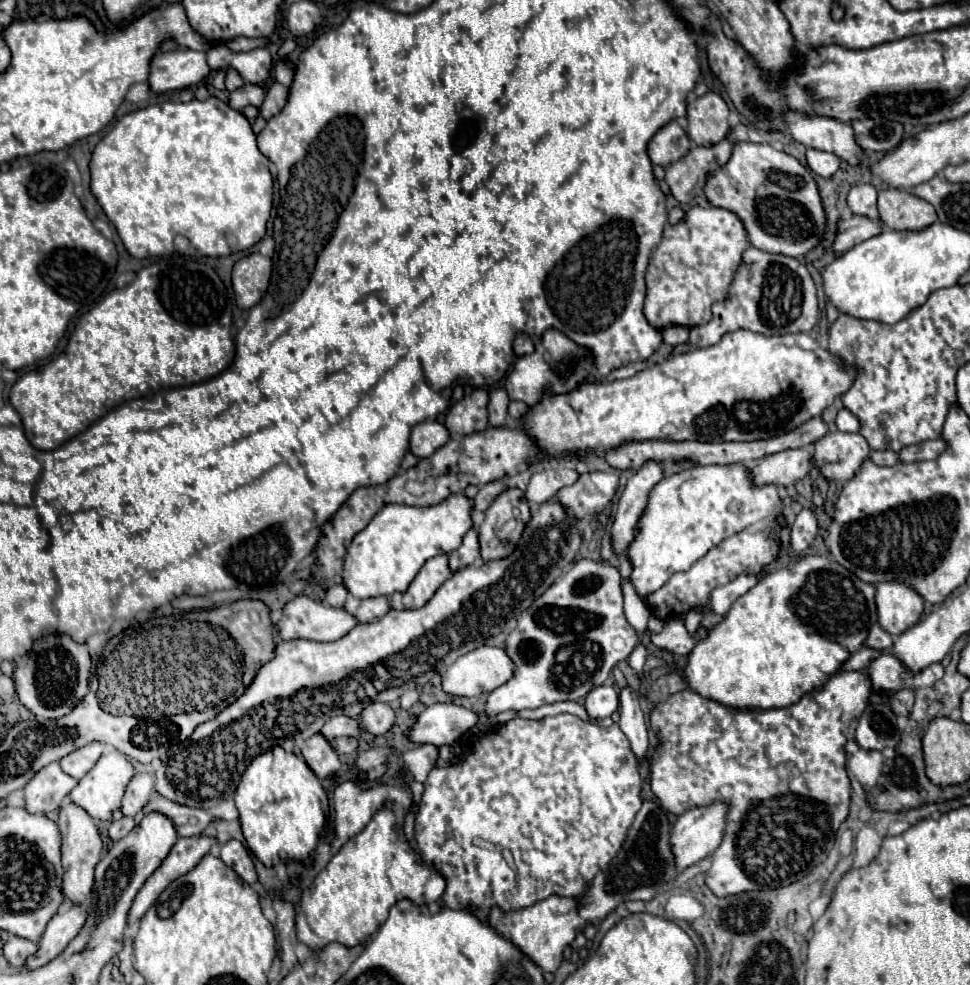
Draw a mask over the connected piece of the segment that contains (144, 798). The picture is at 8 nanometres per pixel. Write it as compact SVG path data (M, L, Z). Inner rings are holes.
M136 774L128 782L128 788L124 792L122 814L124 816L134 816L136 812L140 812L144 808L144 804L148 802L152 790L154 790L154 778L150 774Z

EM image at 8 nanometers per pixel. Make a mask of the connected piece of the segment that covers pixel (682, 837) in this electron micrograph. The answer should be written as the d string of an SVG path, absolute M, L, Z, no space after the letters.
M712 804L706 808L692 808L676 820L670 844L678 870L686 870L708 858L718 848L724 832L724 814L724 804Z

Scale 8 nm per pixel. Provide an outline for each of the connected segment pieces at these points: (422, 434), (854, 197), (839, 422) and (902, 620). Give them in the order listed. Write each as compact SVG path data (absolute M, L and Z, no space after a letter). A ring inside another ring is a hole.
M428 420L428 422L422 422L412 428L410 452L416 458L428 458L432 452L442 448L448 440L450 440L450 434L444 428L444 424L436 422L436 420Z
M858 184L848 194L848 206L854 214L878 220L878 208L876 208L876 194L878 190L872 184Z
M842 408L838 412L838 416L836 416L836 428L842 430L842 432L858 432L860 422L858 422L858 418L850 410Z
M882 582L876 586L876 608L882 630L898 636L920 620L924 600L904 584Z

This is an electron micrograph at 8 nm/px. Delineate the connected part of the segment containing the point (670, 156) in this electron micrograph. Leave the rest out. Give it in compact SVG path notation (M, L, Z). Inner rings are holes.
M672 120L652 136L648 144L648 156L652 164L668 166L680 160L688 152L688 148L690 148L690 140L686 132L678 126L676 120Z

